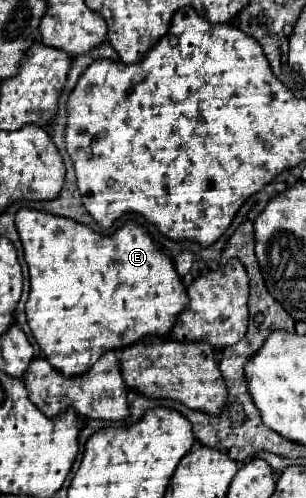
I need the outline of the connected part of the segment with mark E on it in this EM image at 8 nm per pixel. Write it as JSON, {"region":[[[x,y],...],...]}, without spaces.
{"region":[[[24,207],[16,213],[16,229],[30,269],[30,295],[26,301],[28,325],[46,359],[64,375],[88,371],[102,351],[128,347],[146,335],[166,337],[176,315],[188,305],[188,293],[174,261],[164,255],[148,231],[136,221],[126,221],[124,227],[112,235],[102,235],[74,219]]]}

